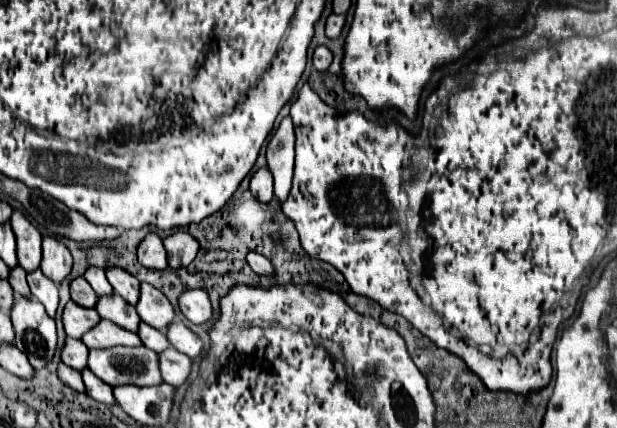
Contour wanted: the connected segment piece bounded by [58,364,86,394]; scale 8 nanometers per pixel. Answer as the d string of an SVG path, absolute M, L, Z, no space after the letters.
M60 364L60 366L58 366L58 376L60 376L60 380L64 380L64 384L68 384L72 390L82 392L82 394L86 392L84 382L82 382L82 374L76 372L74 368L68 368L66 364Z

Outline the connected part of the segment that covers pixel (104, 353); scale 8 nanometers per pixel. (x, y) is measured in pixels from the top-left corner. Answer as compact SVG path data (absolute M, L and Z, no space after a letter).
M146 346L90 350L88 368L110 386L158 386L164 382L158 354Z

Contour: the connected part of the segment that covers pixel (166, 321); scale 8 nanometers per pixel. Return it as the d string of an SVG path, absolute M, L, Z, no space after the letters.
M142 284L136 310L146 324L158 330L168 328L176 318L176 312L170 300L160 290L156 290L152 284Z

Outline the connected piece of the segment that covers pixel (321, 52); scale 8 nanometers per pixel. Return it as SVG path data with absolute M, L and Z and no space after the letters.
M318 46L318 48L314 50L312 62L314 62L314 68L316 68L316 70L328 70L328 66L332 64L332 52L330 52L326 46Z

